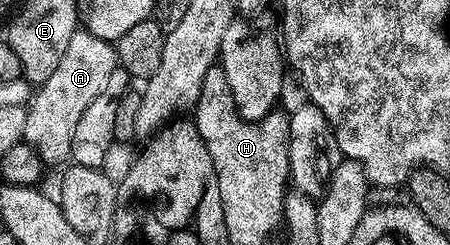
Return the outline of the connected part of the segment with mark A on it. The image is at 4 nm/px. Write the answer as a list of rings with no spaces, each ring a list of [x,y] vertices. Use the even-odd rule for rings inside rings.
[[[86,28],[76,30],[73,40],[69,40],[61,55],[61,64],[57,64],[53,76],[49,76],[49,80],[41,83],[32,93],[25,107],[27,115],[23,141],[35,150],[40,161],[44,164],[66,163],[70,159],[77,123],[81,121],[81,116],[85,116],[85,108],[89,108],[89,104],[101,96],[109,76],[113,76],[116,68],[116,47],[112,43],[93,36]]]

